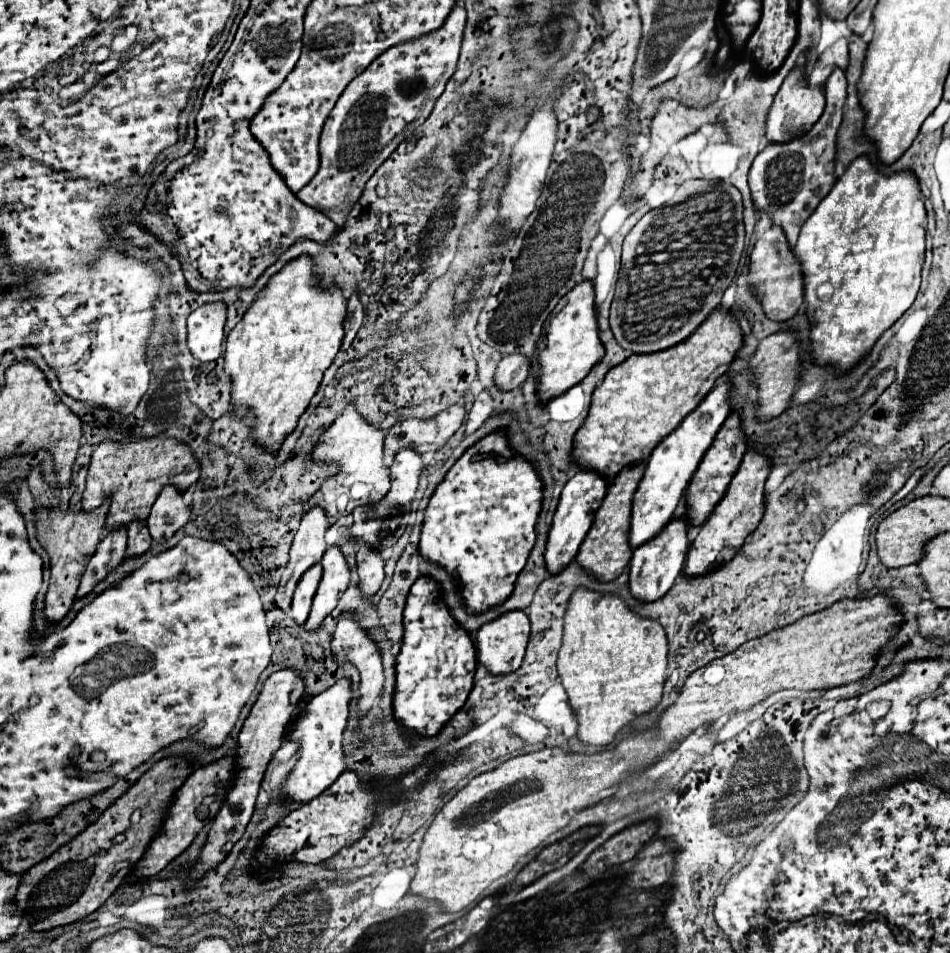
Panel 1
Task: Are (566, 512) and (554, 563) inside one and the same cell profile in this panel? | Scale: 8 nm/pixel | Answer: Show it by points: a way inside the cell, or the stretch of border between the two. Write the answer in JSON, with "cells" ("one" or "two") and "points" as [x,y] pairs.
{"cells":"one","points":[[558,525]]}

